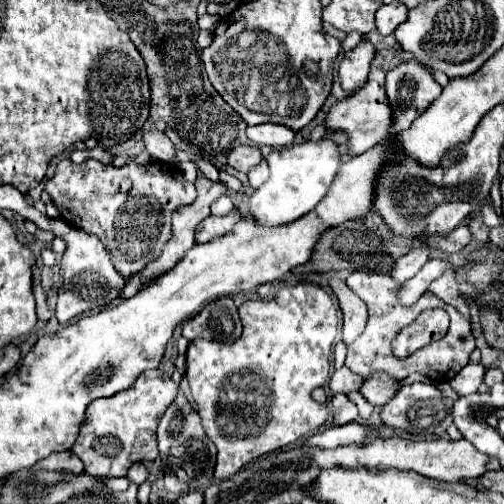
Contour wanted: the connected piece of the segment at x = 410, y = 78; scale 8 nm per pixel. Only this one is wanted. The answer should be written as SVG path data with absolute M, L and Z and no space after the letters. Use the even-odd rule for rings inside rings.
M419 62L397 64L387 72L385 88L391 112L395 112L395 124L387 136L389 140L399 136L399 132L405 132L409 124L441 94L441 86Z

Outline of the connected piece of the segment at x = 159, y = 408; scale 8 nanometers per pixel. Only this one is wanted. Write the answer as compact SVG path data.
M147 370L129 388L111 398L99 398L89 404L81 432L73 444L73 452L83 460L85 472L91 476L121 478L127 474L133 462L151 462L157 458L155 432L159 416L171 406L177 394L175 382L159 372Z

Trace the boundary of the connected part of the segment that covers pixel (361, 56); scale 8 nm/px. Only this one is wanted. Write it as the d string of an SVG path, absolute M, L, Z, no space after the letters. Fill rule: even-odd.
M361 42L357 48L345 52L345 58L341 60L339 76L341 76L341 86L347 92L353 92L367 82L373 56L375 56L375 48L371 42Z

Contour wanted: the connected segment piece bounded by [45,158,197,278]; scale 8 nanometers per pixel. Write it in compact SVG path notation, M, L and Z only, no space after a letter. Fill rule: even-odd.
M63 158L57 164L53 178L45 184L61 218L85 232L93 232L107 248L115 270L129 278L141 272L155 260L171 236L171 214L183 204L193 204L197 194L195 186L183 178L177 166L167 162L151 162L145 166L127 164L121 168L105 166L93 158L73 164ZM121 178L131 178L133 188L129 194L119 192Z

